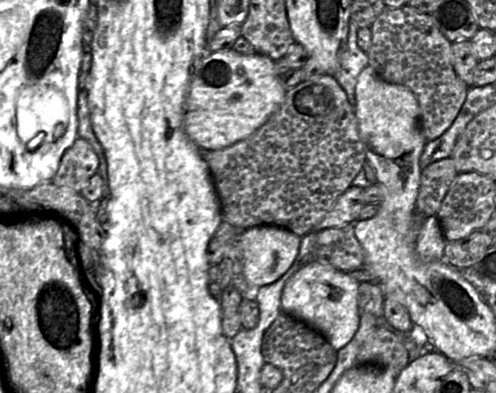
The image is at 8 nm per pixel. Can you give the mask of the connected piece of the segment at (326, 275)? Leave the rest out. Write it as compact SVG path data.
M314 260L297 270L285 283L281 295L282 311L310 325L338 351L359 327L358 286L348 273Z

